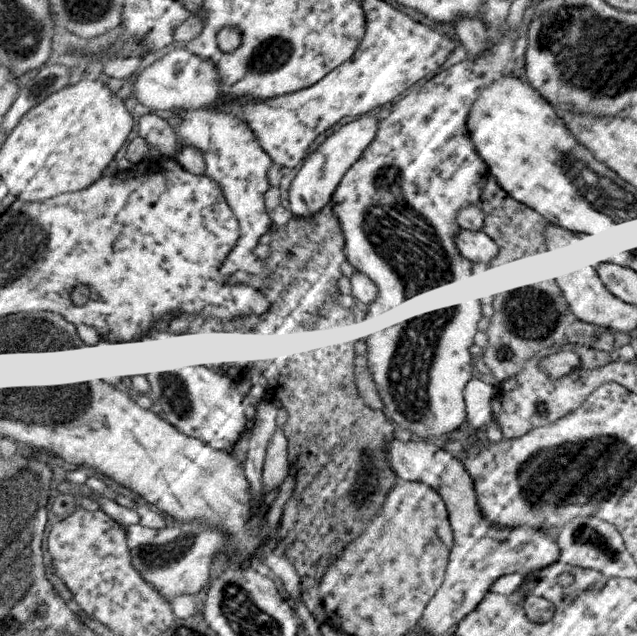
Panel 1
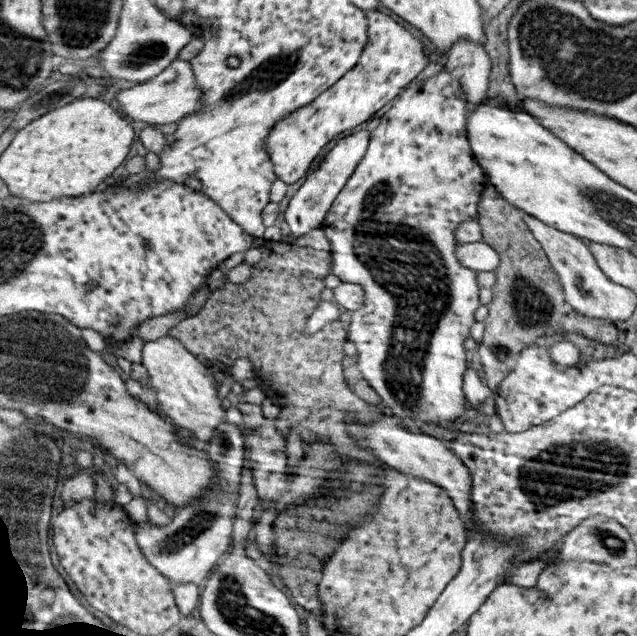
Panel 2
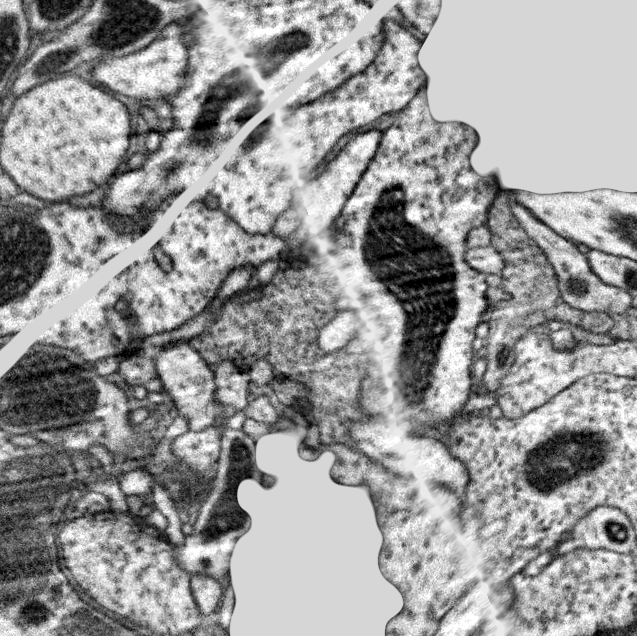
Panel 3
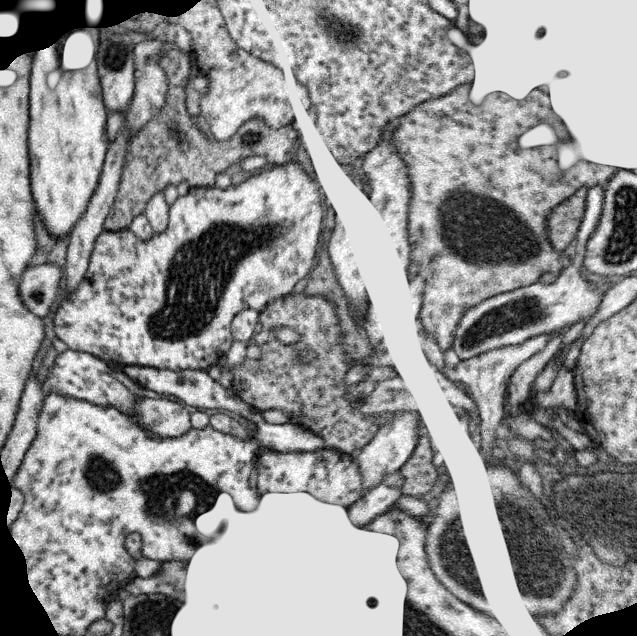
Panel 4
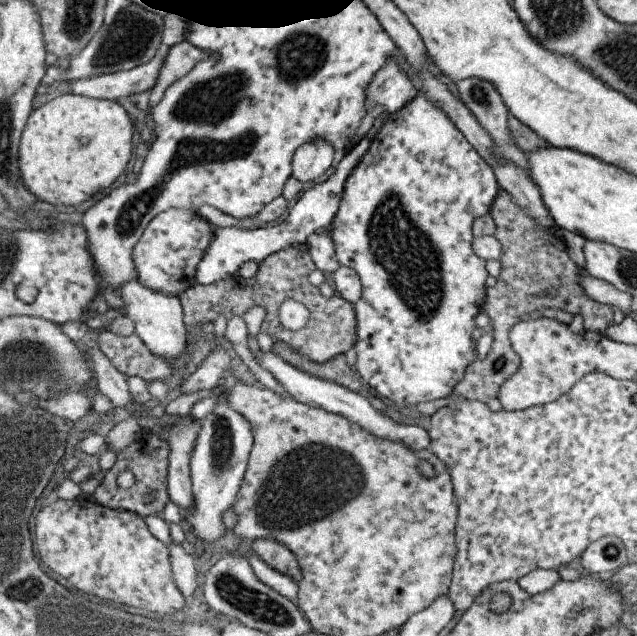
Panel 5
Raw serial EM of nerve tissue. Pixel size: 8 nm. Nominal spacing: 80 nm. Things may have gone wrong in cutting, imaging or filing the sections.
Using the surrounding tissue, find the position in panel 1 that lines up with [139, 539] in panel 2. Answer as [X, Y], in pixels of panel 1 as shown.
[137, 543]

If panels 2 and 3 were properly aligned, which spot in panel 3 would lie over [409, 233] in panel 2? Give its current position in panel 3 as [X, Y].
[421, 238]

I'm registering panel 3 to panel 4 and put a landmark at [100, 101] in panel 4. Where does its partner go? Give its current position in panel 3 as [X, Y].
[602, 245]

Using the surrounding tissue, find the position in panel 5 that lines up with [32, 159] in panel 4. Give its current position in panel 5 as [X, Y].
[588, 157]

